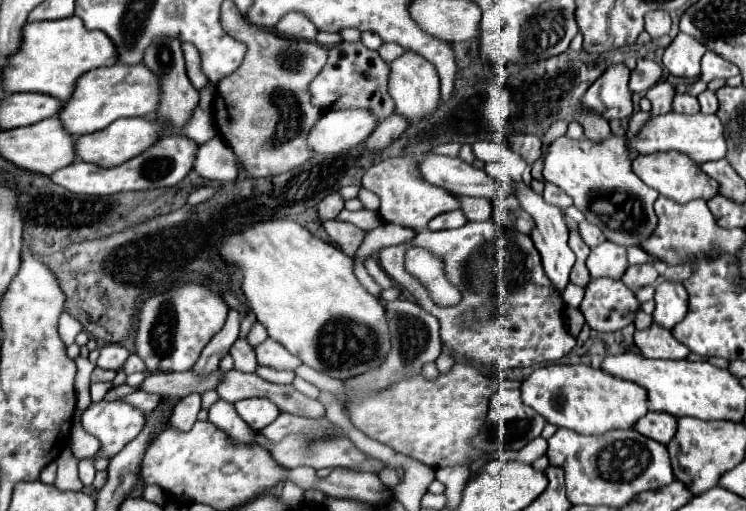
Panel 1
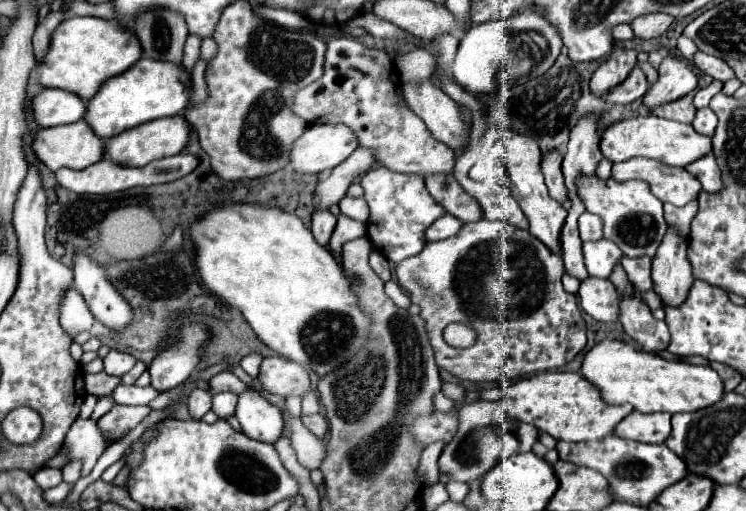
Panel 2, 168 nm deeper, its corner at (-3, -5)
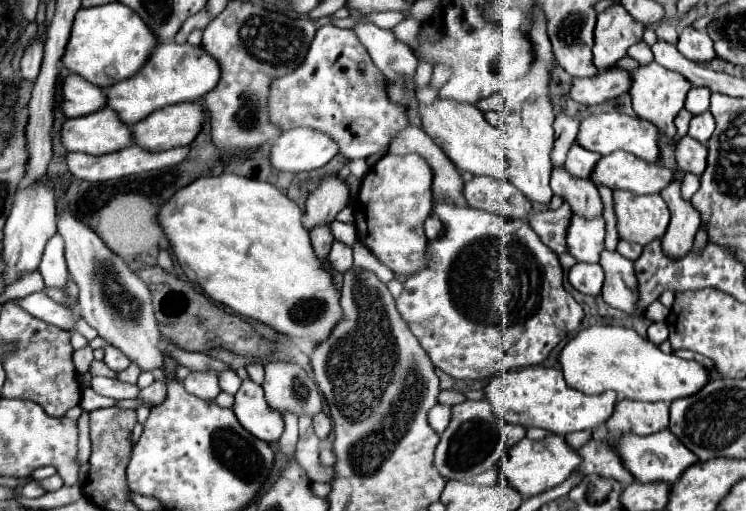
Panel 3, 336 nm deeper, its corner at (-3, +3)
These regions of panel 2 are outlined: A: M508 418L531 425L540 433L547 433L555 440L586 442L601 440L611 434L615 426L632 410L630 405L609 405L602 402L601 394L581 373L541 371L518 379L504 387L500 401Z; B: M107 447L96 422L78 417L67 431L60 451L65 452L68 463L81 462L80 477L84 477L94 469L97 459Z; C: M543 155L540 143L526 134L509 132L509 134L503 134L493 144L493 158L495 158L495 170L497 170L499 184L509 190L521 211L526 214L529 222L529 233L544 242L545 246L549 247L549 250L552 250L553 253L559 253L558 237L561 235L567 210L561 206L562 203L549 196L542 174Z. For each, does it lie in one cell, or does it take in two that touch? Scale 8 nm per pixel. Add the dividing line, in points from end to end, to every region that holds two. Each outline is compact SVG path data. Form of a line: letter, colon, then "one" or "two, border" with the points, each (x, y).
A: one
B: one
C: one

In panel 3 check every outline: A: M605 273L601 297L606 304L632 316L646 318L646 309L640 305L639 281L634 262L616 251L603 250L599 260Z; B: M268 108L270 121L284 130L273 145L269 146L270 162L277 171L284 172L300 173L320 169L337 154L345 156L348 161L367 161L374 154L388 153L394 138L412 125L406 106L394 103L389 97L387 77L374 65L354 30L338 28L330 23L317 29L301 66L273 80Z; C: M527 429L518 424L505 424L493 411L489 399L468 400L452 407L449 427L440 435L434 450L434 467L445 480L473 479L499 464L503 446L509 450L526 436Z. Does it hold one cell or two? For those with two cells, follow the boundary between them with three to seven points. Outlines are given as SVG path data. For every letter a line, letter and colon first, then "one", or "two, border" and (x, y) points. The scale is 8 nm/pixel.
A: one
B: two, border (284, 131), (292, 127), (305, 125), (318, 129), (326, 133), (337, 144), (340, 153)
C: one

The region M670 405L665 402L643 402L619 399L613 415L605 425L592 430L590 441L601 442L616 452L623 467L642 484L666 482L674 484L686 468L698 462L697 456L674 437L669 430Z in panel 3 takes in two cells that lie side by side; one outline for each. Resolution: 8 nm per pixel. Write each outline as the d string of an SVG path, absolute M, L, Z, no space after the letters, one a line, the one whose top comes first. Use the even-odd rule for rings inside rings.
M619 399L605 427L613 433L633 433L639 436L669 429L670 405L665 402L643 402Z
M600 425L592 430L590 441L601 442L602 445L615 451L623 467L629 471L630 475L633 475L634 481L642 482L642 484L666 482L672 485L678 481L686 468L698 462L697 456L674 437L669 429L648 434L648 436L639 436L633 433L613 433L604 425Z

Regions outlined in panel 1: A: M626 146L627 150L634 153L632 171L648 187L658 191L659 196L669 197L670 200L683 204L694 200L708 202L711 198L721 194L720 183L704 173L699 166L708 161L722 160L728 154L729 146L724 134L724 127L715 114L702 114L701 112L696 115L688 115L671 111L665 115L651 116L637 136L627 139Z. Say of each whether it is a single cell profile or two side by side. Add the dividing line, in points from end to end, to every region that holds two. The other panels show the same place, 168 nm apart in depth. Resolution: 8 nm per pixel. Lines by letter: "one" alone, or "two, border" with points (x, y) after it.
A: two, border (634, 155), (637, 153), (677, 150), (684, 152), (698, 164)

